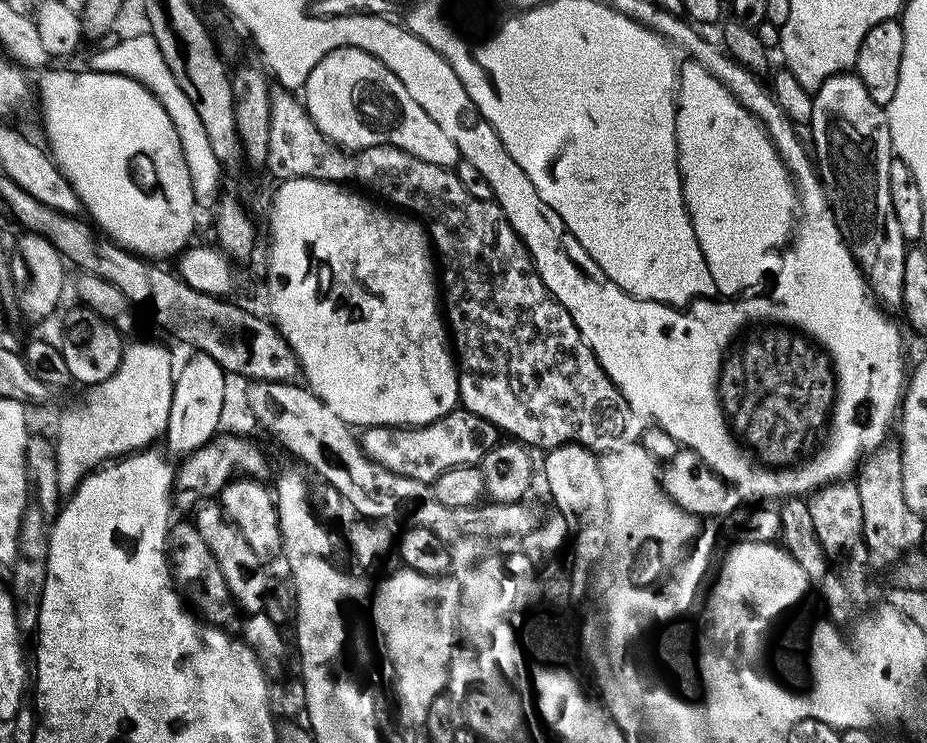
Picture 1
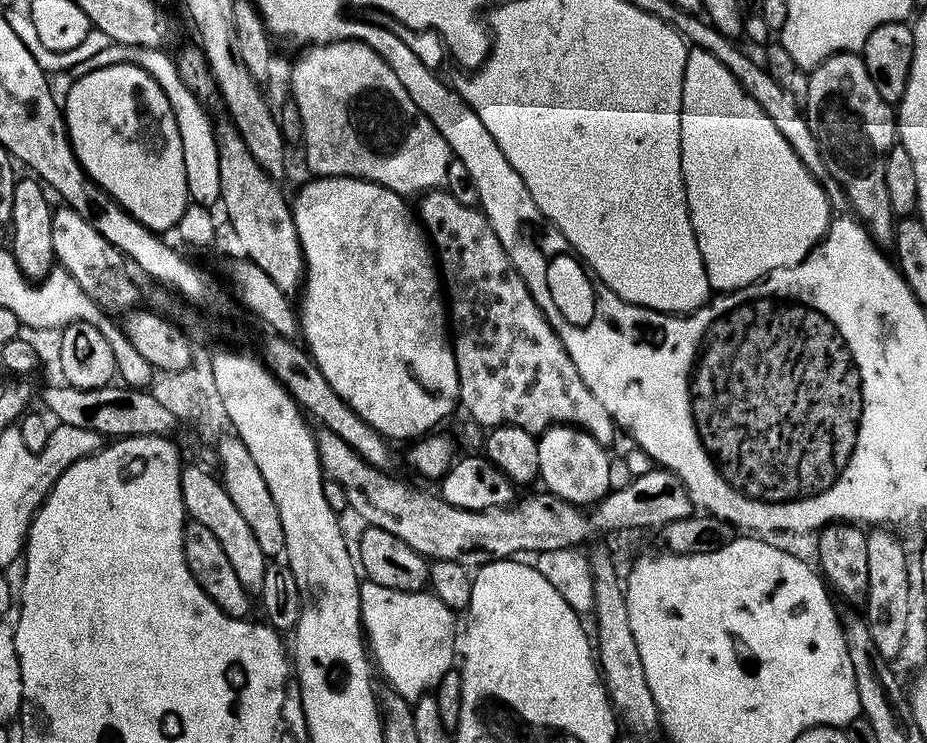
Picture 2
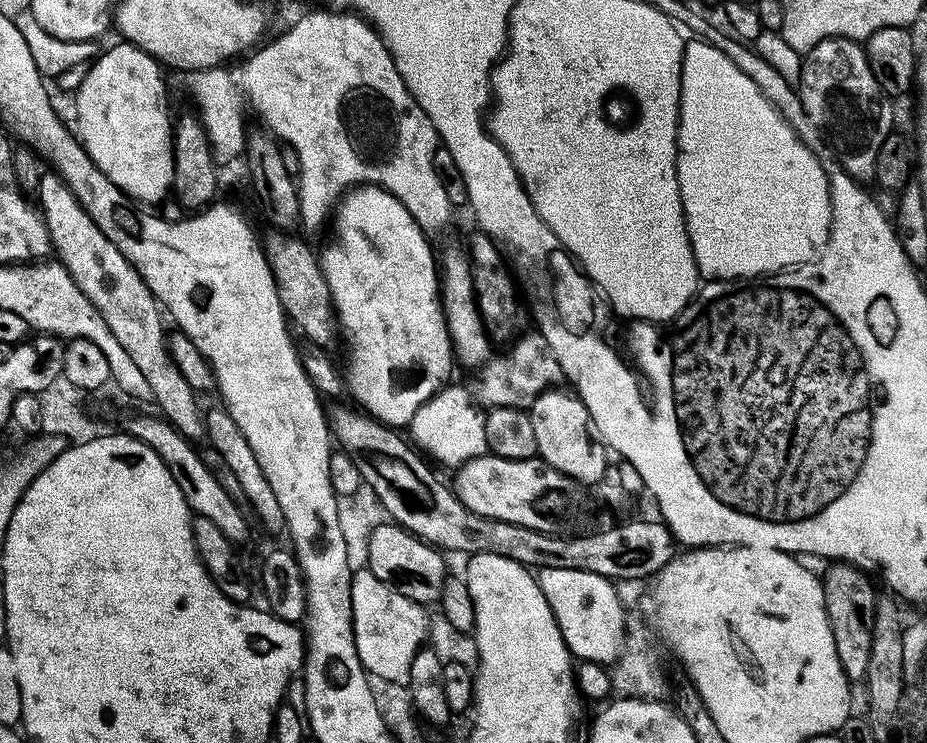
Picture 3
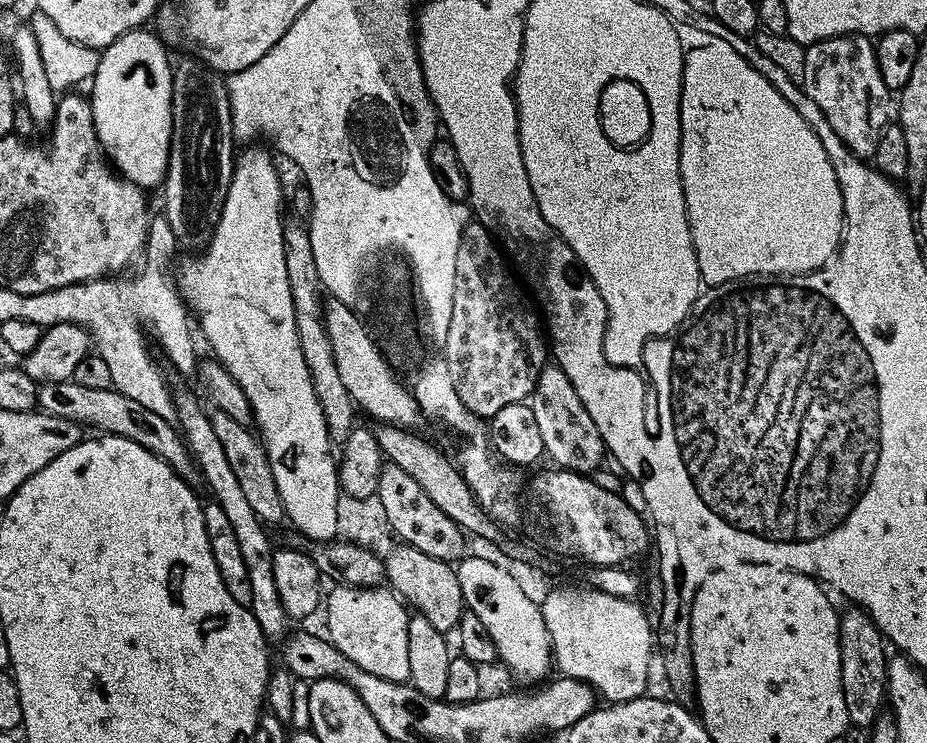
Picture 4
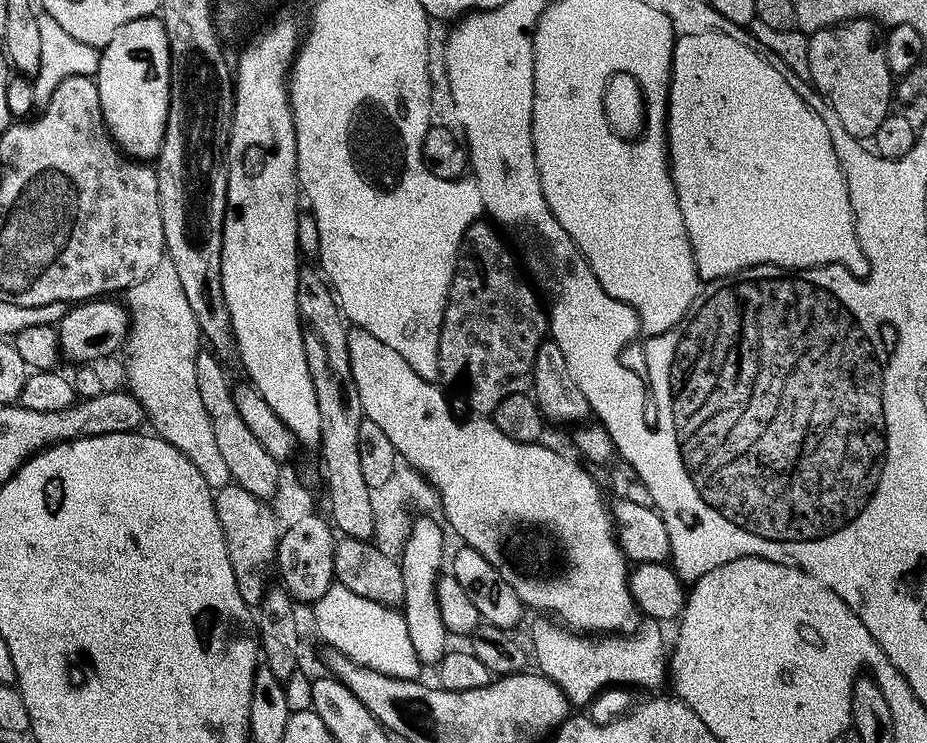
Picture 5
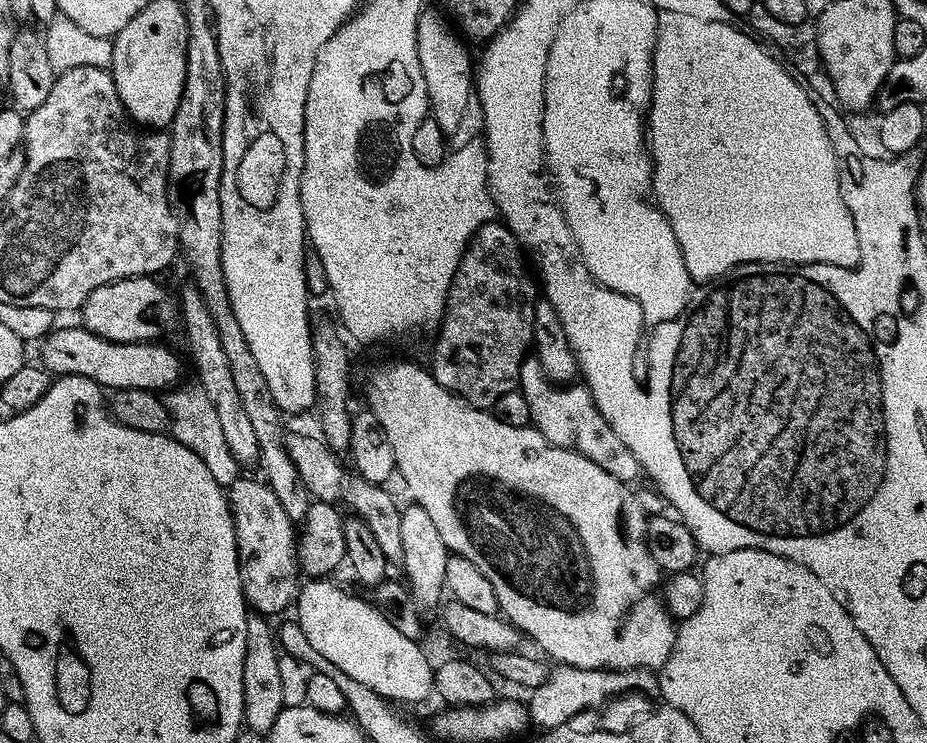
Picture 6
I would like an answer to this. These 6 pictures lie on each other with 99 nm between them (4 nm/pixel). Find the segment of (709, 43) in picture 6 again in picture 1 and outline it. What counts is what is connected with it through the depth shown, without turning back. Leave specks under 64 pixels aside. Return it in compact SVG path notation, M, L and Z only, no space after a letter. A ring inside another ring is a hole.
M691 58L685 59L678 68L678 91L676 93L676 153L680 163L680 181L684 187L684 205L688 207L688 217L692 220L694 234L698 238L698 246L702 246L702 258L706 258L706 266L710 266L710 278L714 278L714 286L717 293L724 298L735 298L747 293L760 280L760 259L768 256L772 251L783 249L789 243L794 231L794 221L798 216L798 201L796 199L796 187L792 184L784 164L778 158L774 146L768 135L764 133L764 127L755 120L745 108L735 100L722 82Z

